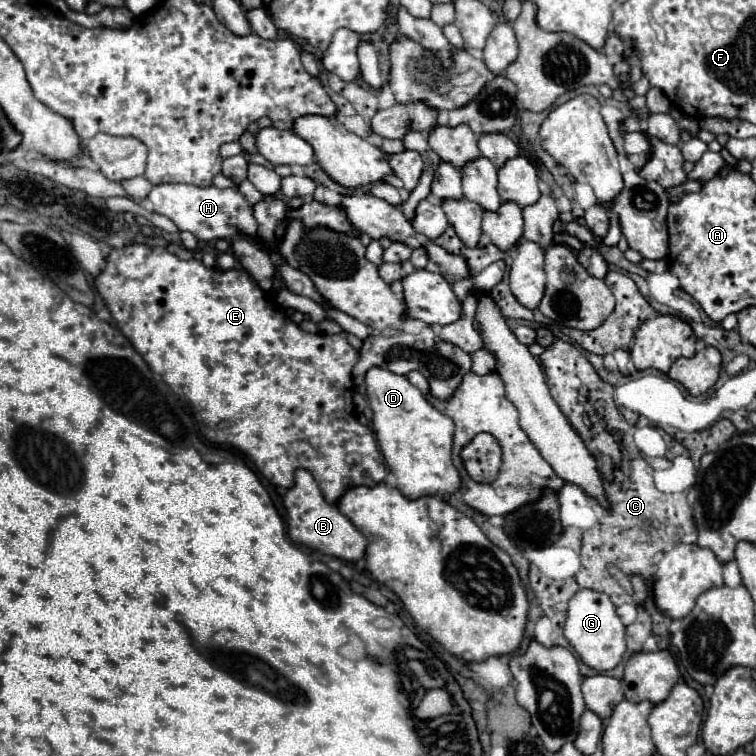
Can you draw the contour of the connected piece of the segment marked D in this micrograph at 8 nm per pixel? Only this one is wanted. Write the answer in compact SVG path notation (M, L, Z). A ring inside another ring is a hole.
M372 366L364 376L368 402L374 412L374 432L384 454L386 466L396 476L396 486L408 498L422 494L448 496L460 486L458 470L450 460L454 422L434 410L422 392L404 374L394 374L382 366Z

